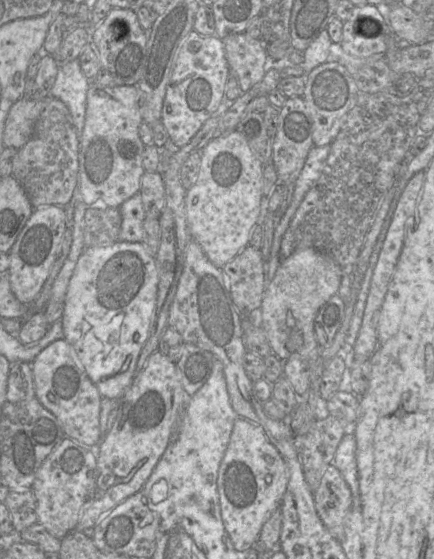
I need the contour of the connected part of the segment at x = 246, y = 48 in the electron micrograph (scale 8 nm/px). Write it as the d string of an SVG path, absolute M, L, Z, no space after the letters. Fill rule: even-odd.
M233 33L221 40L230 73L236 76L241 91L256 87L266 72L267 52L261 40L245 33Z

